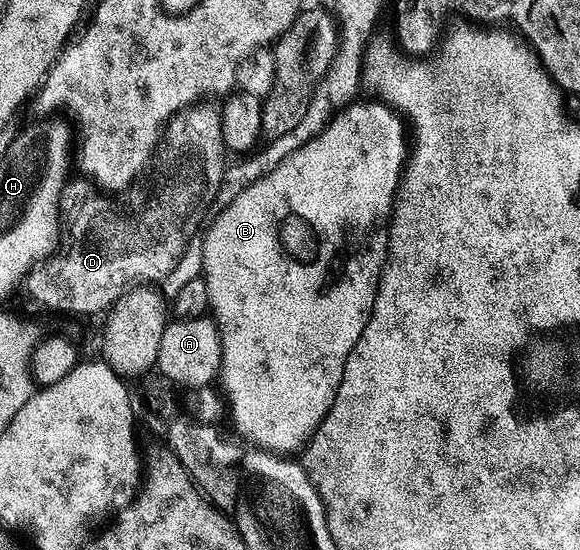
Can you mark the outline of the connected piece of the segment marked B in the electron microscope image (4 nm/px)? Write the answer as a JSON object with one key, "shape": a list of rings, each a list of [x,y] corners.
{"shape":[[[354,101],[337,112],[314,139],[295,149],[295,153],[291,153],[283,165],[271,169],[267,177],[247,185],[247,189],[243,189],[243,193],[239,193],[239,197],[235,197],[235,201],[231,201],[231,205],[227,205],[227,209],[212,220],[203,235],[202,269],[209,311],[221,333],[219,387],[231,406],[231,423],[233,419],[238,433],[249,435],[248,442],[263,451],[293,453],[296,447],[297,450],[304,448],[315,428],[323,421],[327,409],[331,409],[343,377],[343,365],[355,341],[363,337],[363,329],[373,312],[381,271],[385,267],[385,258],[389,256],[389,221],[393,217],[393,201],[397,198],[407,164],[407,127],[402,116],[392,107],[386,107],[380,101],[361,102]]]}

